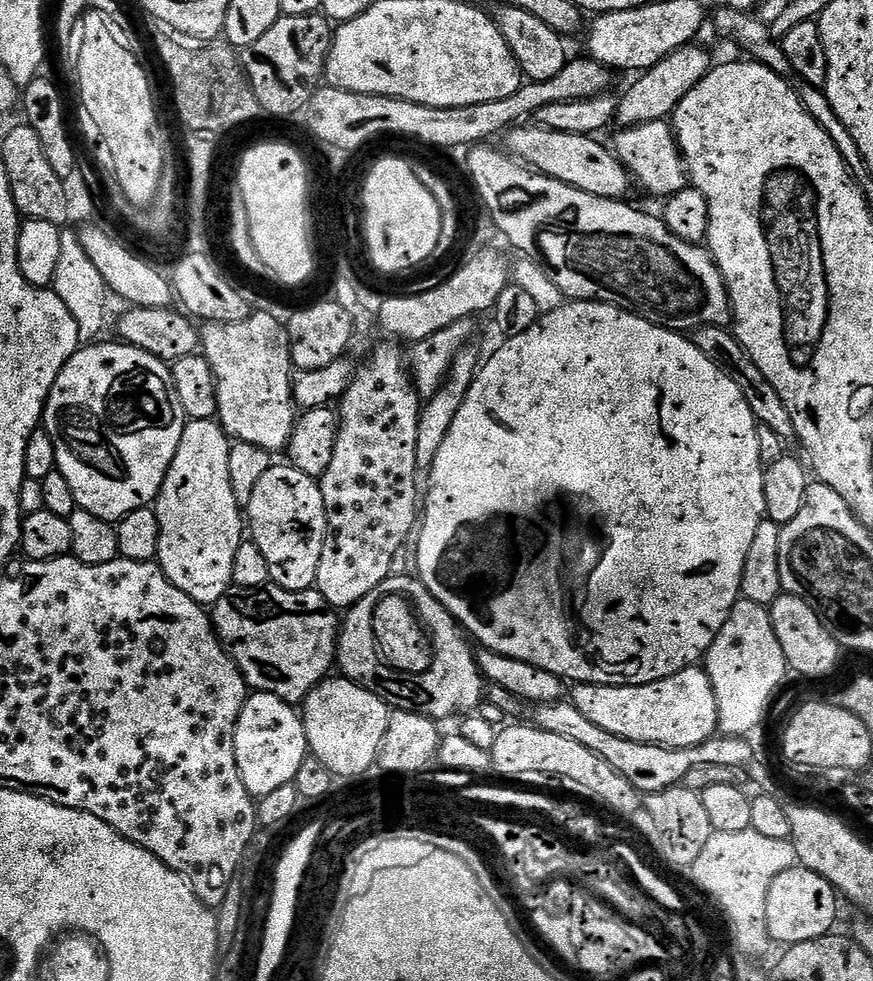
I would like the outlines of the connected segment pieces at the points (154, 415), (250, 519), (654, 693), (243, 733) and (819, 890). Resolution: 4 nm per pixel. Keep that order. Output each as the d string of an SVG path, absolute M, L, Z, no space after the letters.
M88 342L77 348L62 366L58 378L48 395L48 401L44 404L42 417L43 431L50 434L54 442L54 454L56 455L56 471L70 482L70 490L74 490L77 508L85 508L90 514L109 522L118 522L126 514L130 514L139 508L147 508L155 505L157 496L162 490L162 482L170 470L170 462L174 462L174 454L178 454L178 446L182 442L182 430L186 423L186 417L182 410L182 402L178 402L178 390L174 390L174 378L172 369L165 361L160 360L154 354L146 354L146 350L138 350L132 344L115 342L116 344L100 344L101 342Z
M273 463L270 470L258 482L250 502L246 506L246 528L250 539L262 550L270 566L270 581L275 587L291 592L311 592L315 589L318 578L318 562L322 562L322 550L330 535L328 515L322 498L322 490L317 477L302 474L302 470L293 468L291 463Z
M703 667L683 668L670 678L649 684L576 684L570 699L590 722L630 738L630 742L660 744L664 748L696 748L717 735L720 719L714 686Z
M253 691L244 703L234 734L238 770L254 798L265 796L295 781L298 766L310 755L301 713L274 694Z
M797 866L778 874L774 882L770 882L770 894L766 894L766 926L768 927L769 941L776 940L780 946L794 946L798 942L810 942L814 938L822 938L833 931L836 924L836 898L838 892L830 881L820 877L818 873L808 868Z

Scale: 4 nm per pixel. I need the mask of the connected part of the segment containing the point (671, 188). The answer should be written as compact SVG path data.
M668 120L646 122L633 128L617 131L614 151L632 174L632 179L652 196L667 198L678 190L689 187L688 170L684 167L684 155L676 142L676 133Z

